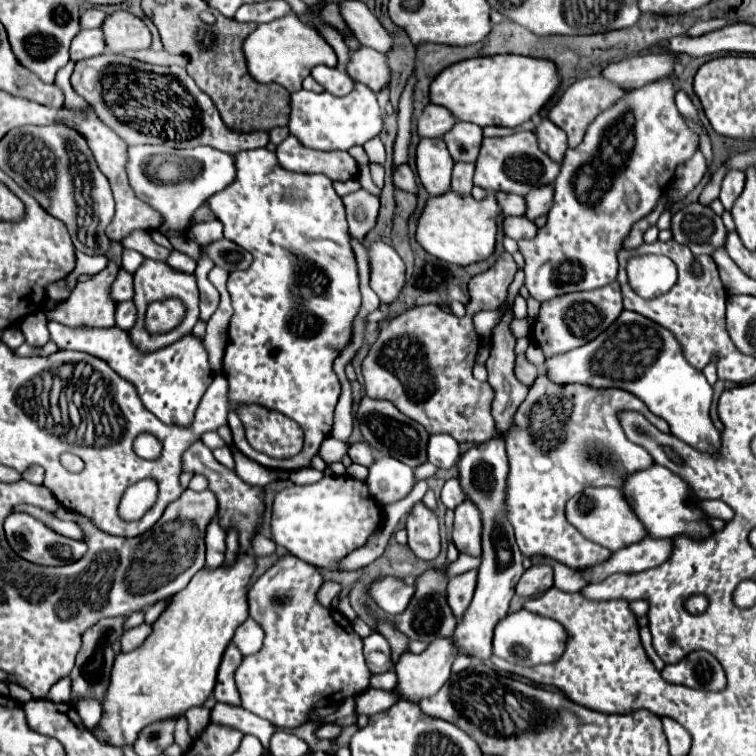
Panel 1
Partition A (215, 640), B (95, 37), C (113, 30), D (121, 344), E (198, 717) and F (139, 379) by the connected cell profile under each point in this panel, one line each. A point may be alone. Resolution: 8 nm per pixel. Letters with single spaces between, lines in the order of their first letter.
A
B
C
D F
E

